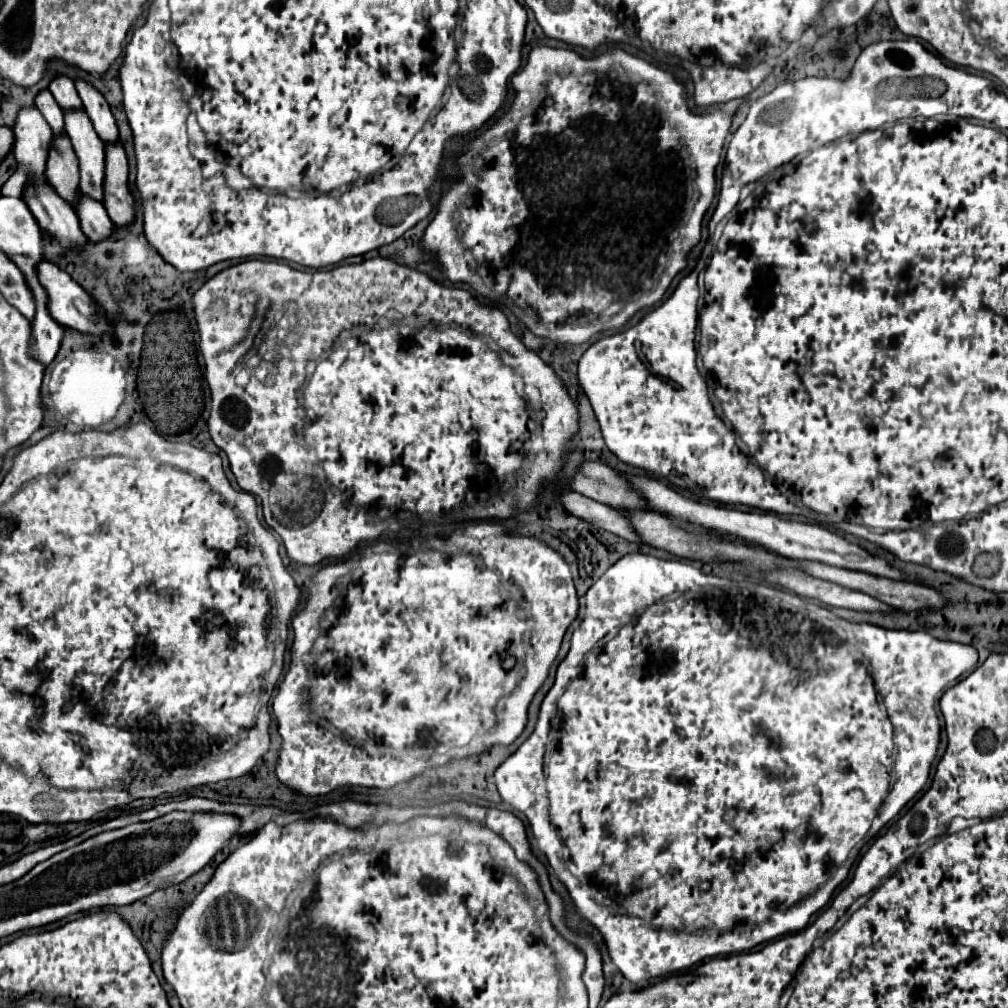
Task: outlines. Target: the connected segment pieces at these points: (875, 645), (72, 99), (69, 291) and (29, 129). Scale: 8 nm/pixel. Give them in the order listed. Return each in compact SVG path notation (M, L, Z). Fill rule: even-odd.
M629 553L629 555L625 555L625 557L621 557L621 559L619 559L619 561L617 561L617 563L615 563L615 565L613 565L613 567L611 567L611 569L609 569L609 571L607 571L607 573L605 573L605 575L603 575L603 577L601 577L601 579L599 579L599 581L597 581L597 583L593 583L593 587L591 587L591 589L589 589L589 591L587 591L587 595L585 595L585 617L583 617L583 621L581 621L581 625L579 625L579 629L575 629L575 631L573 631L573 637L571 637L571 649L569 649L569 652L568 652L568 653L567 653L567 657L565 657L565 659L563 659L563 661L561 661L561 663L559 663L559 669L557 669L557 672L556 672L556 676L555 676L555 681L554 681L554 683L553 683L553 686L552 686L552 687L551 687L551 689L549 689L549 693L547 693L547 695L545 695L545 699L543 699L543 701L542 701L542 703L541 703L541 706L540 706L540 709L539 709L539 717L537 717L537 724L536 724L536 727L535 727L535 729L534 729L534 731L533 731L533 733L532 733L532 734L531 734L531 735L529 735L529 739L527 739L527 741L525 741L525 743L523 743L523 745L521 745L521 747L519 747L519 749L517 749L517 751L515 751L515 753L513 753L513 755L509 755L509 757L507 757L507 759L505 759L505 761L503 761L503 763L501 763L501 765L499 765L499 767L497 767L497 769L495 769L495 775L493 775L493 777L495 777L495 785L497 785L497 791L499 791L499 795L501 795L501 799L503 799L503 801L505 801L505 803L509 803L509 805L511 805L511 807L513 807L513 809L515 809L515 811L519 811L519 813L523 813L523 815L525 815L525 817L527 817L527 819L529 819L529 825L531 825L531 831L533 831L533 835L535 835L535 837L537 837L537 841L539 841L539 847L541 847L541 849L543 849L543 853L545 853L545 855L547 855L547 859L549 859L549 863L551 863L551 869L553 869L553 871L555 871L555 873L557 873L557 875L559 875L559 879L561 879L561 881L563 881L563 883L565 883L565 887L567 887L567 889L569 889L569 895L571 895L571 897L573 897L573 901L575 901L575 905L577 905L577 911L579 911L579 913L581 913L581 917L585 917L585 919L589 919L589 921L591 921L591 925L593 925L593 927L597 927L597 929L599 929L599 933L601 933L601 935L603 935L603 939L605 939L605 943L607 943L607 949L609 949L609 955L611 955L611 959L613 959L613 963L615 963L615 965L617 965L617 967L619 967L619 971L621 971L621 973L623 973L623 975L625 975L625 977L627 977L627 979L629 979L629 981L633 981L633 983L649 983L649 981L655 981L655 979L663 979L663 977L669 977L669 975L673 975L673 973L679 973L679 971L683 971L683 969L689 969L689 967L693 967L693 965L697 965L697 963L701 963L701 961L703 961L703 959L709 959L709 957L715 957L715 955L729 955L729 953L743 953L743 951L749 951L749 949L753 949L753 947L757 947L757 945L759 945L759 943L765 943L765 941L771 941L771 939L777 939L777 937L781 937L781 935L787 935L787 933L795 933L795 931L801 931L801 929L803 929L803 927L807 927L807 923L809 923L809 919L811 919L811 915L813 915L813 913L815 913L815 911L819 911L819 909L821 909L821 907L823 907L823 905L825 905L825 903L827 903L827 901L829 901L829 897L831 897L831 893L833 893L833 889L835 889L835 887L837 887L837 885L839 885L839 883L841 883L841 881L843 881L843 879L845 879L845 877L847 877L847 873L849 873L849 869L851 869L851 865L853 865L853 861L855 861L855 857L857 857L857 853L859 853L859 849L861 849L861 847L863 847L863 843L865 843L865 841L867 841L867 839L871 839L871 837L873 837L873 835L877 835L877 831L879 831L879 829L881 829L881 827L883 827L883 825L885 825L885 823L887 823L887 821L889 821L889 819L893 819L893 817L895 817L895 815L897 815L897 813L899 813L899 811L901 811L901 809L903 809L903 807L905 807L905 803L907 803L907 801L909 801L909 799L913 799L913 797L915 797L915 795L917 795L917 793L919 793L919 791L921 791L921 789L923 789L923 787L925 787L925 783L927 783L927 779L929 779L929 769L931 769L931 763L933 763L933 759L935 759L935 753L937 753L937 747L939 747L939 742L940 742L940 735L941 735L941 727L940 727L940 723L939 723L939 719L937 719L937 711L935 711L935 703L937 703L937 701L939 701L939 699L941 699L941 695L943 695L943 693L944 693L944 691L945 691L945 690L946 690L946 689L947 689L947 687L948 687L948 685L949 685L949 684L951 684L951 683L952 683L952 682L954 682L954 681L955 681L955 680L956 680L956 679L958 679L958 678L959 678L959 675L961 675L961 673L963 673L963 671L969 671L969 669L975 669L975 667L977 667L977 649L975 649L975 647L973 647L973 645L963 645L963 643L953 643L953 641L939 641L939 639L935 639L935 637L931 637L931 635L929 635L929 633L925 633L925 631L905 631L905 629L883 629L883 627L877 627L877 625L869 625L869 623L863 623L863 625L857 625L857 623L851 623L851 622L849 622L849 621L845 621L845 619L839 619L839 617L835 617L835 615L833 615L833 613L831 613L831 611L827 611L827 609L825 609L825 607L819 607L819 605L813 605L813 603L807 603L807 601L803 601L803 599L801 599L801 597L797 597L797 595L793 595L793 593L790 593L790 592L787 592L787 591L785 591L785 590L782 590L782 589L775 589L775 587L767 587L767 585L765 585L765 583L759 583L759 581L747 581L747 585L749 585L749 587L747 587L747 597L739 597L739 583L737 583L737 593L733 593L733 591L735 591L735 581L731 581L731 579L727 579L727 577L719 577L719 585L717 585L717 587L715 587L715 575L709 575L709 573L703 573L703 571L701 571L701 569L697 569L697 567L693 567L693 565L691 565L691 563L681 563L681 561L663 561L663 559L657 559L657 557L651 557L651 555L643 555L643 553ZM711 587L715 587L715 589L723 589L723 593L701 593L701 591L703 591L703 589L711 589ZM727 597L739 597L739 605L731 605L731 601L727 601ZM749 635L757 635L757 641L753 641L753 639L751 639L751 641L749 641ZM889 717L891 717L891 721L895 721L895 723L897 723L897 725L899 725L899 729L895 729L895 727L894 727L894 726L893 726L893 724L892 724L892 723L891 723L891 721L890 721L890 719L889 719ZM667 887L669 887L669 889L683 889L683 891L685 891L685 893L671 893L671 895L669 895L669 893L667 893Z
M65 75L55 77L55 79L49 83L49 91L53 93L55 101L57 101L63 109L69 109L69 107L81 109L81 107L83 107L83 105L81 105L81 99L79 99L79 95L77 95L77 91L75 91L73 81L71 81L69 77L65 77Z
M39 261L37 277L43 289L47 291L47 309L55 321L65 327L73 327L81 333L103 333L111 331L111 325L105 321L93 321L85 317L77 305L83 299L91 299L65 271L49 261Z
M23 105L17 111L13 135L15 135L13 151L19 165L17 165L17 171L1 187L1 195L21 197L29 173L37 173L39 177L45 175L47 149L53 133L45 117L37 111L35 105Z

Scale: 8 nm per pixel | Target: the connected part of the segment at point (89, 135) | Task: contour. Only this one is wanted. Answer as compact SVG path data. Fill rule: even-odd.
M63 113L65 133L69 135L79 159L79 189L97 201L103 199L103 141L95 133L87 113Z

